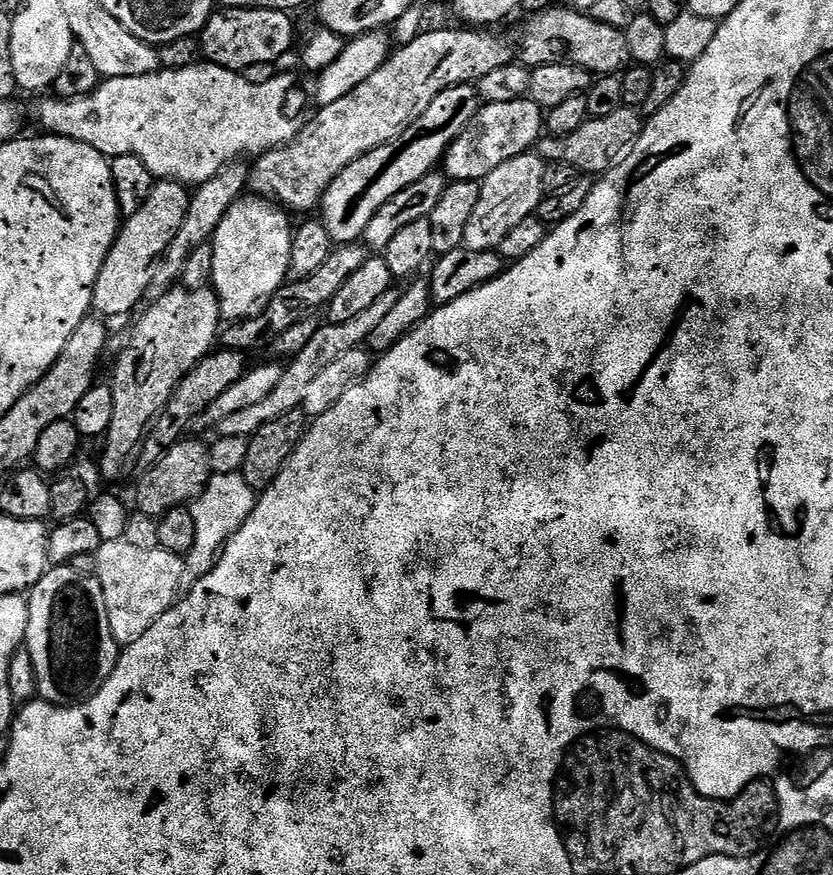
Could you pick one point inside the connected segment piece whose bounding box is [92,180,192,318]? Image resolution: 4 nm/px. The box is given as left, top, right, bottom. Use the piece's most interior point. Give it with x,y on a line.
123,283

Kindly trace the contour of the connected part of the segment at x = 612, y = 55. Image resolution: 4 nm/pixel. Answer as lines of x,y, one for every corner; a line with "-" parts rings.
561,6
535,13
529,20
532,21
525,26
524,33
520,36
520,48
518,44
519,59
527,64
529,69
547,64
573,64
582,66
596,76
614,76
623,73
633,63
630,46
626,46
623,31
614,26
606,26
606,22
598,22
591,14
577,11
571,6

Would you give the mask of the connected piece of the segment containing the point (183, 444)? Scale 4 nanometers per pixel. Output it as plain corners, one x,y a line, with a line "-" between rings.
185,438
179,440
154,467
143,473
140,485
136,488
136,505
139,511
157,518
166,515
172,508
191,505
206,490
212,481
213,471
208,457
209,445
200,440

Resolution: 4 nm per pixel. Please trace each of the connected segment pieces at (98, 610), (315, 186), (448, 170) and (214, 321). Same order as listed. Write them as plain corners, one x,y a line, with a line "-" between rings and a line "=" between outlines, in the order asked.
52,566
44,577
27,593
30,606
30,626
26,647
34,662
36,690
39,699
49,700
60,708
73,704
86,704
88,699
114,674
122,648
116,643
110,630
110,618
106,618
106,598
102,598
102,586
95,574
80,573
69,566
=
444,28
441,32
421,31
414,42
399,45
389,55
388,61
362,86
354,86
346,98
338,98
338,102
330,102
319,109
320,113
309,122
308,125
301,127
291,144
281,144
278,148
273,148
270,152
265,152
255,157
248,173
248,188
255,195
273,201
289,213
308,212
319,209
320,199
326,194
330,182
350,166
358,158
370,154
370,150
378,150
378,146
386,146
386,142
394,142
422,114
426,114
426,109
442,90
450,90
459,84
475,85
490,70
498,70
498,66
506,66
513,63
514,48
507,44
500,36
495,36
492,30
460,30
464,32
451,32
=
531,98
514,102
484,104
476,112
475,118
466,126
466,130
449,146
442,161
442,171
449,181
484,181
490,170
498,170
502,162
518,158
524,152
533,151
542,139
546,128
546,112
=
177,286
171,288
166,294
162,294
158,299
151,301
143,309
144,317
137,322
132,328
132,337
128,340
128,345
120,352
120,357
116,360
116,369
112,372
112,380
110,379
110,387
114,394
114,418
110,421
110,430
108,431
106,439
103,441
104,453
100,456
100,472
108,480
116,480
124,471
128,468
128,463
133,463
134,457
139,453
143,443
144,437
148,434
148,429
152,427
156,422
157,416
160,415
160,411
166,406
166,402
170,402
170,398
174,394
174,390
182,382
182,378
186,378
186,374
201,358
207,356
209,352
213,351
215,342
217,343
218,337
222,332
222,317
220,314
220,300
216,297
215,291
211,287
207,288
185,288
183,286

